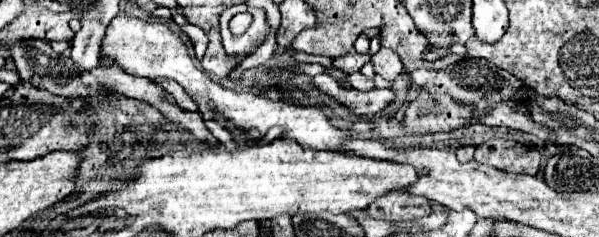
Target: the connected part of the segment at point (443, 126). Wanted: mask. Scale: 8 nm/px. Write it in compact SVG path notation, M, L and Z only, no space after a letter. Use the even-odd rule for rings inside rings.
M426 91L410 103L406 111L406 131L408 133L436 133L452 131L470 123L472 109L458 105L452 97L434 97Z

